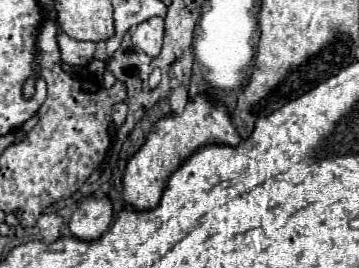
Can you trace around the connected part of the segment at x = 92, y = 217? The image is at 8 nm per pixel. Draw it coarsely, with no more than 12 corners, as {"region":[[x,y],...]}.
{"region":[[89,196],[73,212],[69,230],[95,240],[109,228],[111,200]]}

